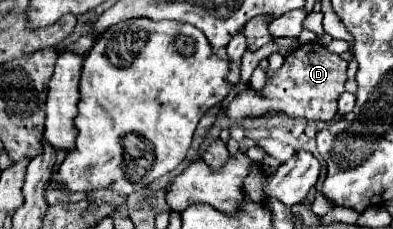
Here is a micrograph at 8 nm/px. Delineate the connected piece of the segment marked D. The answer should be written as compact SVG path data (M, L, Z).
M317 42L295 48L279 70L267 76L263 90L243 88L223 110L229 122L241 124L247 118L261 118L265 114L283 112L291 118L305 118L309 122L331 122L337 116L337 100L345 92L347 62L339 54L331 54Z

